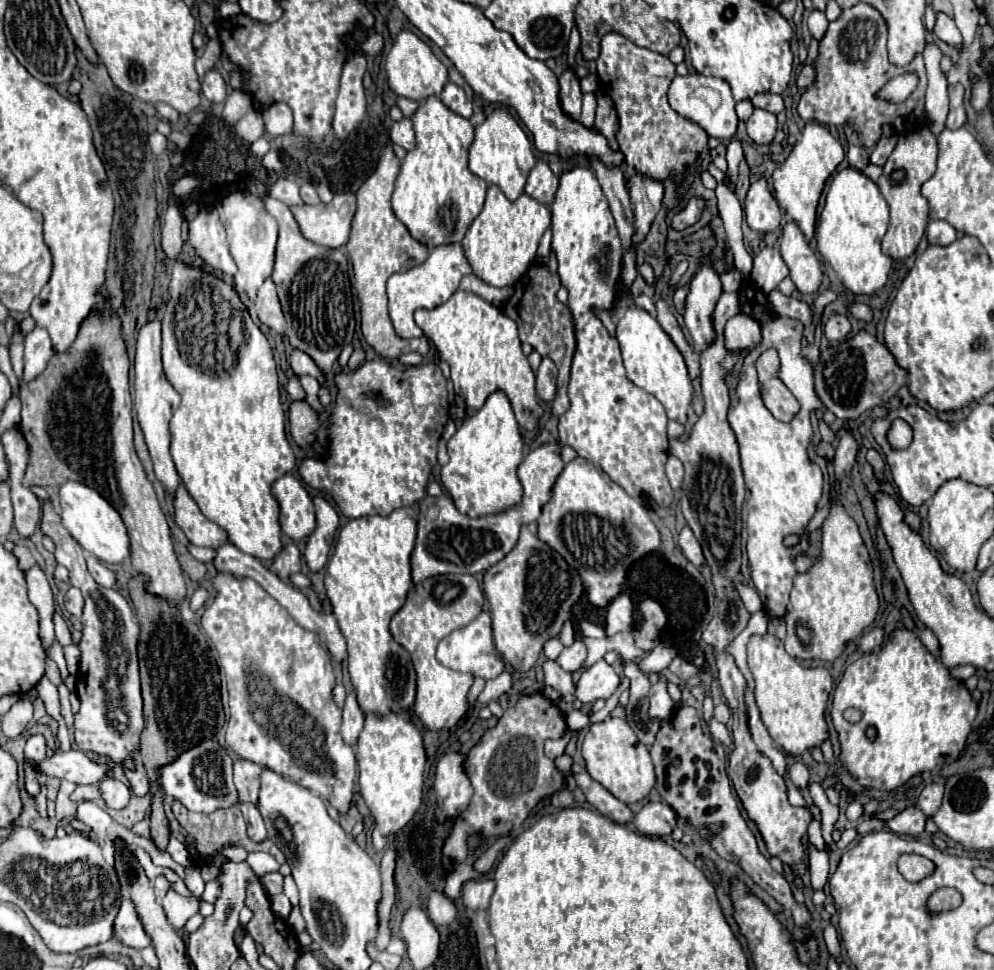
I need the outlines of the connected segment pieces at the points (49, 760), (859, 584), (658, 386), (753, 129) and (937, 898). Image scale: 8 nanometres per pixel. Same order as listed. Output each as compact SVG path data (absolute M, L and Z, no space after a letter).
M57 751L51 757L45 757L41 763L33 765L37 773L43 777L57 777L61 781L71 783L99 783L107 773L109 765L101 765L91 761L83 751Z
M833 505L831 515L825 519L821 529L823 553L807 573L799 573L795 577L785 615L785 651L795 659L805 661L835 661L845 651L847 643L859 637L863 629L875 621L879 611L873 565L857 523L843 511L841 505Z
M631 305L621 313L617 321L617 341L621 347L627 379L633 381L637 387L643 387L647 393L655 395L659 403L665 407L669 419L685 423L687 409L691 407L691 399L693 399L693 385L683 355L675 347L671 337L647 311Z
M755 109L747 121L747 135L757 145L769 145L775 137L775 131L777 131L775 115L769 111L763 111L763 109Z
M939 889L929 897L929 909L941 911L941 909L953 909L961 903L961 895L955 889Z

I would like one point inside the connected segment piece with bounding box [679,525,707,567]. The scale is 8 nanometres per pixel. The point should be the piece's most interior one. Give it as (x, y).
(689, 545)

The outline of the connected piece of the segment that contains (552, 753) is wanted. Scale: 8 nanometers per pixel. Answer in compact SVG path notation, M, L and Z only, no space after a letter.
M570 730L566 732L561 739L547 741L547 743L545 743L545 755L547 755L549 759L555 759L555 757L563 755L563 751L565 751L565 745L567 745L567 741L569 741L569 737L574 735L577 735L577 732Z

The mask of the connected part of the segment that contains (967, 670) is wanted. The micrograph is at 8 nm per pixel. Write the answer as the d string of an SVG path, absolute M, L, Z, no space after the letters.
M959 665L959 667L949 669L949 673L951 673L951 677L953 677L953 679L965 681L967 677L971 677L971 675L975 673L975 667L973 667L973 665Z

